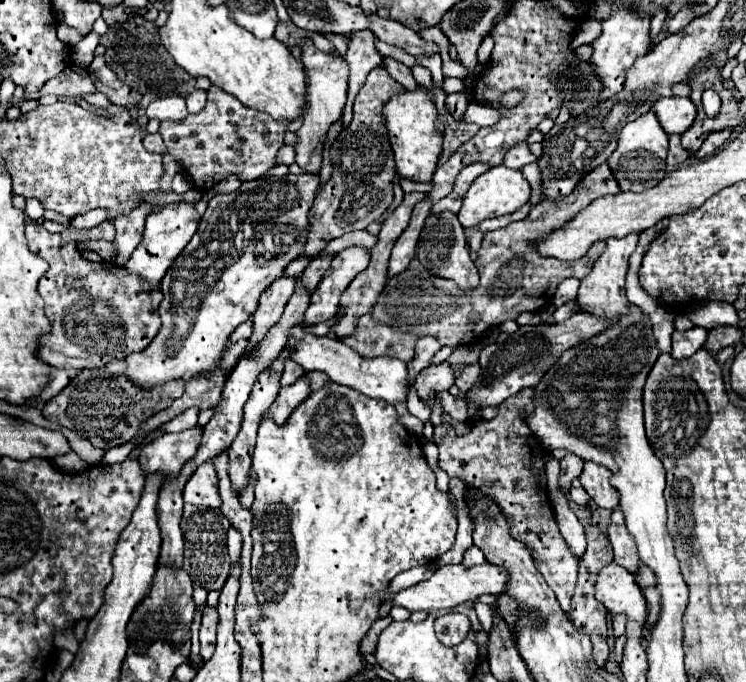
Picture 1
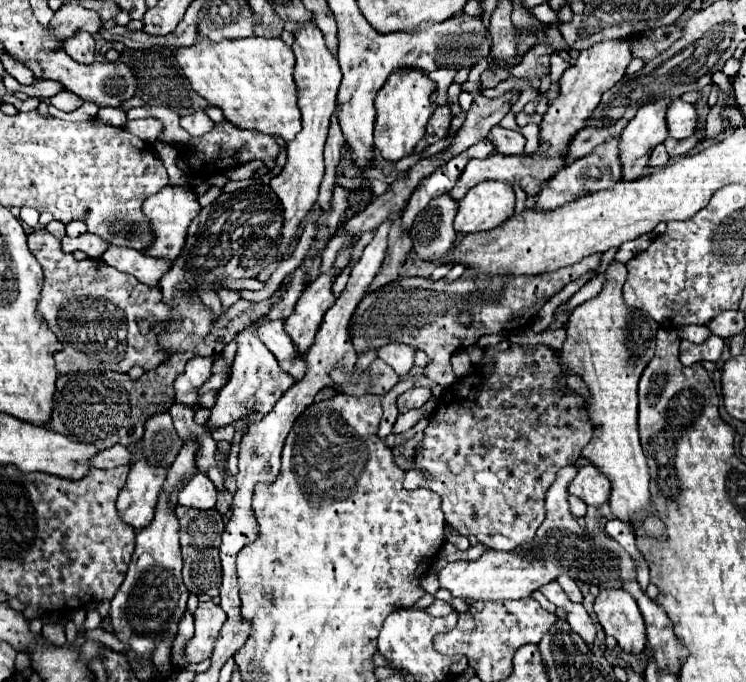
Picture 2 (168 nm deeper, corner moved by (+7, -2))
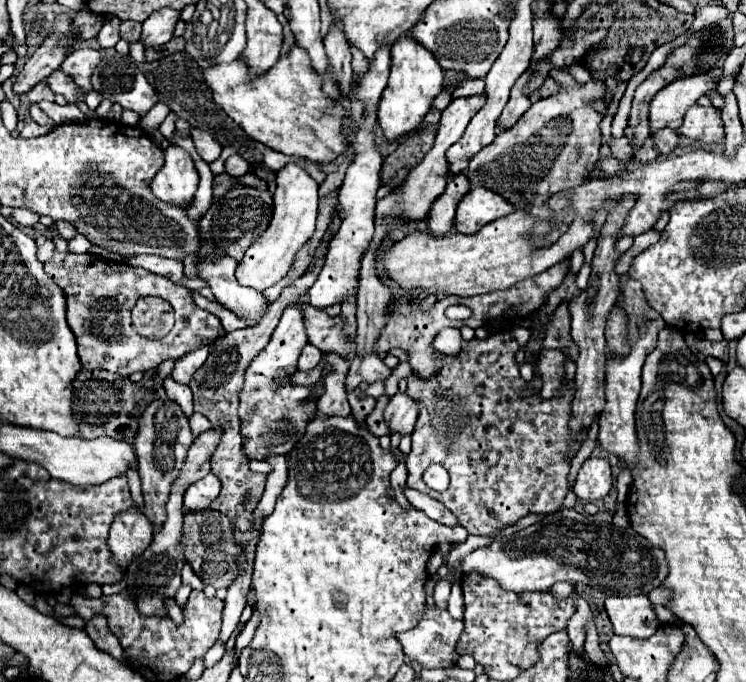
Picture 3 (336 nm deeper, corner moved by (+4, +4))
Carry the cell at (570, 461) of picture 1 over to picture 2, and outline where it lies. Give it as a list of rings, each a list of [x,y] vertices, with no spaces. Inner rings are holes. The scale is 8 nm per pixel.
[[[564,467],[546,495],[546,519],[538,527],[534,539],[514,551],[486,549],[476,561],[454,561],[440,571],[440,587],[446,587],[452,597],[470,597],[474,601],[490,599],[524,599],[542,585],[568,575],[578,583],[594,585],[598,589],[618,589],[626,581],[636,581],[636,563],[632,555],[610,535],[604,533],[604,545],[592,545],[592,537],[582,529],[568,507],[568,483],[574,479],[578,467]]]

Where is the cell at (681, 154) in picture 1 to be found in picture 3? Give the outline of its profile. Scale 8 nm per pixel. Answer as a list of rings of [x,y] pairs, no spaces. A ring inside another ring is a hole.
[[[647,137],[647,139],[645,139],[645,143],[635,151],[635,159],[643,161],[643,163],[653,161],[653,159],[657,159],[657,157],[659,157],[659,153],[657,153],[657,149],[655,149],[655,145],[653,145],[653,139],[651,139],[651,137]]]

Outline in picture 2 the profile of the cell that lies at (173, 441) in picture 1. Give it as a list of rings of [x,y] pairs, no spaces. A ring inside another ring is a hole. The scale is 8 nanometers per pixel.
[[[140,459],[130,467],[130,475],[126,487],[118,495],[116,509],[120,519],[126,521],[134,531],[140,531],[142,527],[150,525],[150,519],[154,519],[154,509],[164,479],[166,469],[152,467],[146,463],[146,459]]]

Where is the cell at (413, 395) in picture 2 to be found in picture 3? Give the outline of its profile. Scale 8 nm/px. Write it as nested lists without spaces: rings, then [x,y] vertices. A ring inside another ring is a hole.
[[[399,391],[391,397],[387,409],[385,409],[385,421],[391,427],[391,431],[395,433],[411,433],[415,427],[419,415],[419,407],[417,401],[413,401],[413,397],[409,397],[407,393]]]

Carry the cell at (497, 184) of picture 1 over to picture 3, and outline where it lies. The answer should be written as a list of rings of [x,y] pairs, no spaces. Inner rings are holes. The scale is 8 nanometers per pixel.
[[[473,187],[457,207],[455,229],[459,233],[471,235],[477,233],[481,227],[489,225],[491,221],[505,217],[513,211],[515,207],[499,193],[493,193],[485,187]]]

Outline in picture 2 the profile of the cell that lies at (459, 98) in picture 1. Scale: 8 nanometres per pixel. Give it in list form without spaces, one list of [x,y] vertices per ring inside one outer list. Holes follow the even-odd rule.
[[[436,107],[436,111],[432,113],[430,121],[428,121],[428,129],[426,129],[426,137],[424,141],[428,145],[434,145],[438,139],[444,139],[448,135],[450,129],[450,109],[444,107]]]

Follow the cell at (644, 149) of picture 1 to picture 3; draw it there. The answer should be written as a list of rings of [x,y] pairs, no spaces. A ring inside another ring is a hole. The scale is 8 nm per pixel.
[[[707,73],[669,83],[649,103],[649,129],[657,131],[663,127],[679,127],[685,109],[713,87],[715,79]]]

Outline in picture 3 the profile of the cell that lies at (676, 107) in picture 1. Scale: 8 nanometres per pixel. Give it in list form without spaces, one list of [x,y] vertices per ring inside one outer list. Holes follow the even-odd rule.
[[[697,103],[687,109],[683,125],[677,131],[689,139],[697,139],[703,143],[721,143],[725,137],[719,109],[701,107]]]

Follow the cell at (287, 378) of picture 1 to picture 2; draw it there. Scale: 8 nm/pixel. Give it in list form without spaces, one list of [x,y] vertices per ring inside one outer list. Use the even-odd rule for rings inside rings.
[[[296,357],[296,359],[290,359],[290,361],[282,361],[280,363],[280,367],[286,371],[286,373],[290,373],[290,375],[294,375],[296,379],[302,379],[302,375],[306,375],[306,361],[302,359],[302,357]]]

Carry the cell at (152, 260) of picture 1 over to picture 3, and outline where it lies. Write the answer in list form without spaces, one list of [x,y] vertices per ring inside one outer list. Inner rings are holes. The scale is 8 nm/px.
[[[177,145],[167,147],[165,165],[151,183],[153,195],[157,195],[165,203],[187,207],[195,197],[197,185],[199,185],[199,173],[193,165],[191,155]]]

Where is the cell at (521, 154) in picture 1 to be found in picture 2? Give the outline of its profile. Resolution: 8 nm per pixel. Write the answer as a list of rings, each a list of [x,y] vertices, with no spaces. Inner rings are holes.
[[[500,125],[492,127],[492,131],[488,133],[488,139],[496,145],[496,149],[504,155],[520,155],[524,151],[524,137],[518,131],[510,131],[504,129]]]

